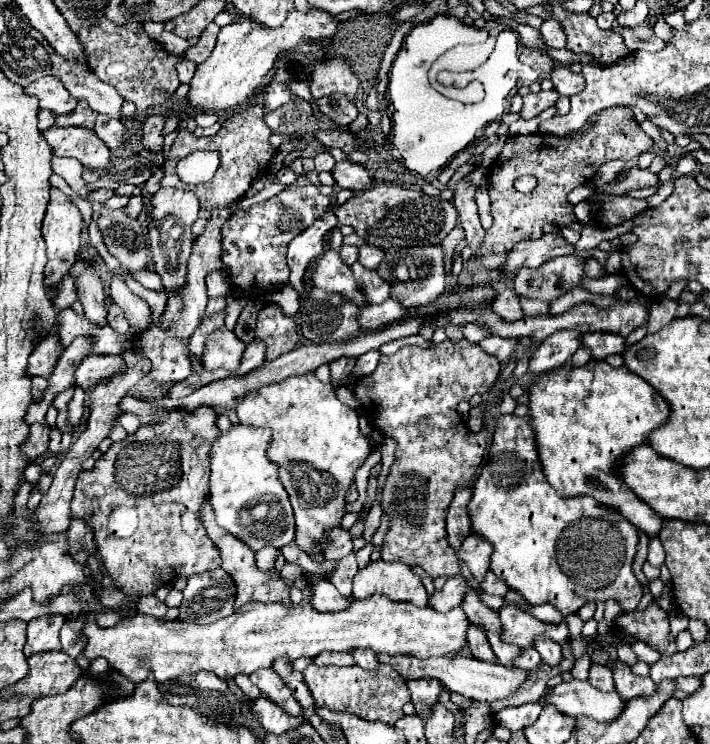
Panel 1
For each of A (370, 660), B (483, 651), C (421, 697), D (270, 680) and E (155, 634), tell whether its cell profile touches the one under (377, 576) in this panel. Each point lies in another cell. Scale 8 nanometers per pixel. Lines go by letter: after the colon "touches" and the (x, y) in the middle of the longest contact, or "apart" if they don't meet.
A: apart
B: apart
C: apart
D: apart
E: touches (390, 599)

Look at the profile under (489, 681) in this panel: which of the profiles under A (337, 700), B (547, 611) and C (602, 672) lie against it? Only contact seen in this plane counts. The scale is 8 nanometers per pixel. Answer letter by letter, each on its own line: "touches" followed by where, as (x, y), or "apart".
A: touches (394, 670)
B: apart
C: apart

